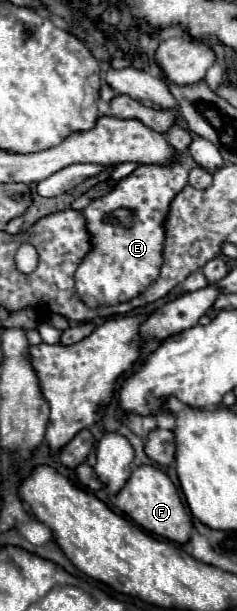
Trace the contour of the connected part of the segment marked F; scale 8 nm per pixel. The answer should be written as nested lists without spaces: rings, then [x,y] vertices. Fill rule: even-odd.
[[[140,465],[132,471],[124,489],[116,495],[114,505],[122,513],[126,513],[134,523],[138,523],[142,529],[146,529],[154,535],[160,535],[160,537],[174,541],[174,543],[180,543],[180,545],[188,543],[188,539],[190,539],[192,519],[186,513],[174,483],[170,481],[170,477],[164,471],[160,471],[152,465]]]

